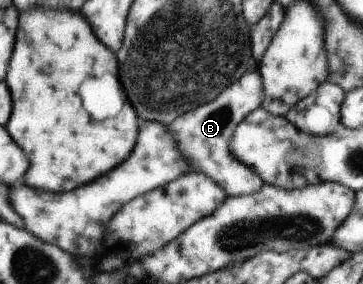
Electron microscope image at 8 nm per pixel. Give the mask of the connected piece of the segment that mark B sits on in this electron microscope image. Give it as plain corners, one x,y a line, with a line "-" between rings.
247,72
239,78
233,86
225,88
211,104
203,104
183,116
179,116
171,126
171,138
179,148
179,158
189,164
189,168
197,173
205,174
219,182
229,196
241,196
259,192
262,179
249,166
239,162
235,154
231,154
231,136
237,126
250,116
257,108
261,107
264,100
264,89
260,72

